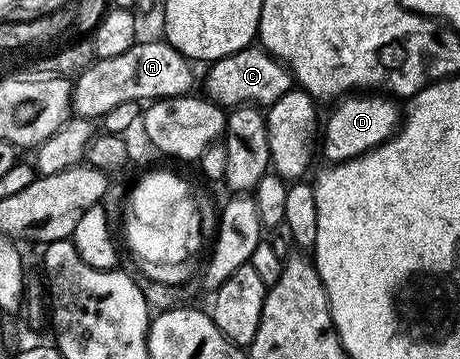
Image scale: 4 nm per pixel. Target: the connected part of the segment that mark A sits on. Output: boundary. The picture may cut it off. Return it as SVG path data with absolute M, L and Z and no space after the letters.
M166 40L137 41L121 55L98 58L80 73L72 84L71 107L78 117L87 120L101 119L120 103L137 101L145 103L163 97L180 97L194 89L195 77L192 64L176 51Z

